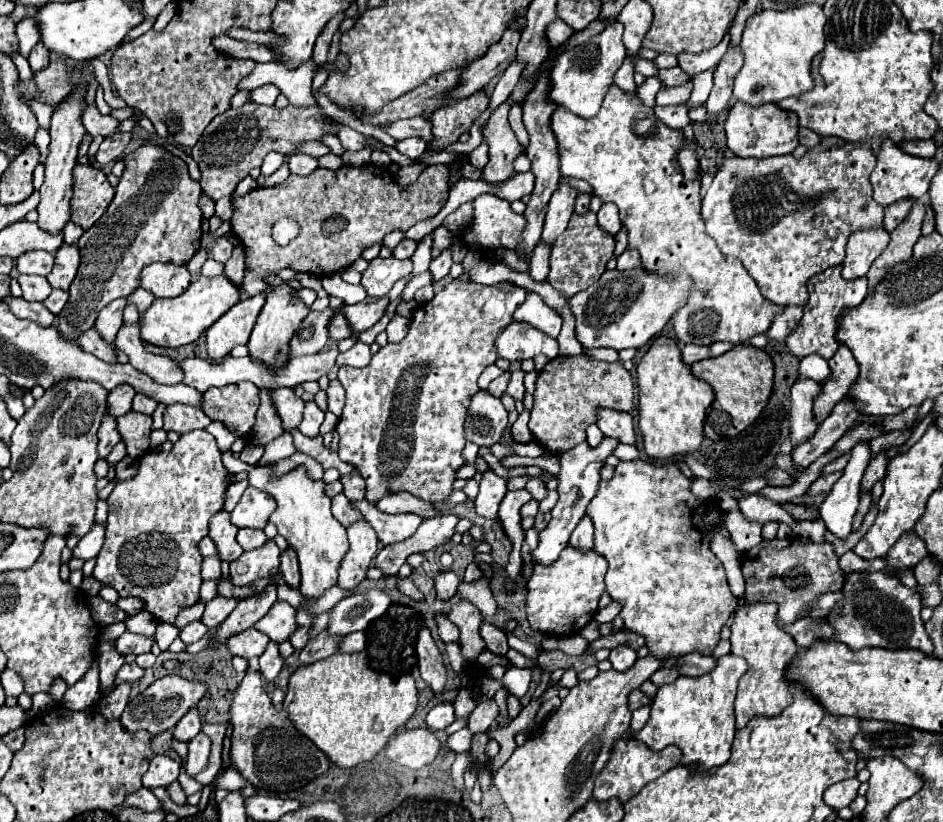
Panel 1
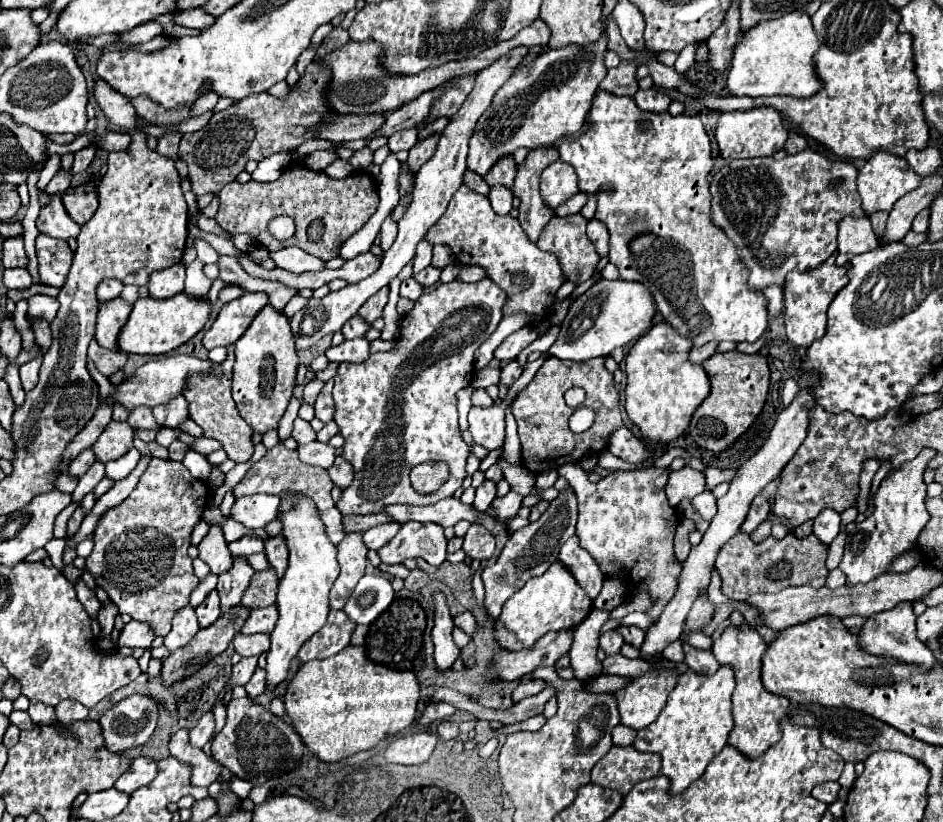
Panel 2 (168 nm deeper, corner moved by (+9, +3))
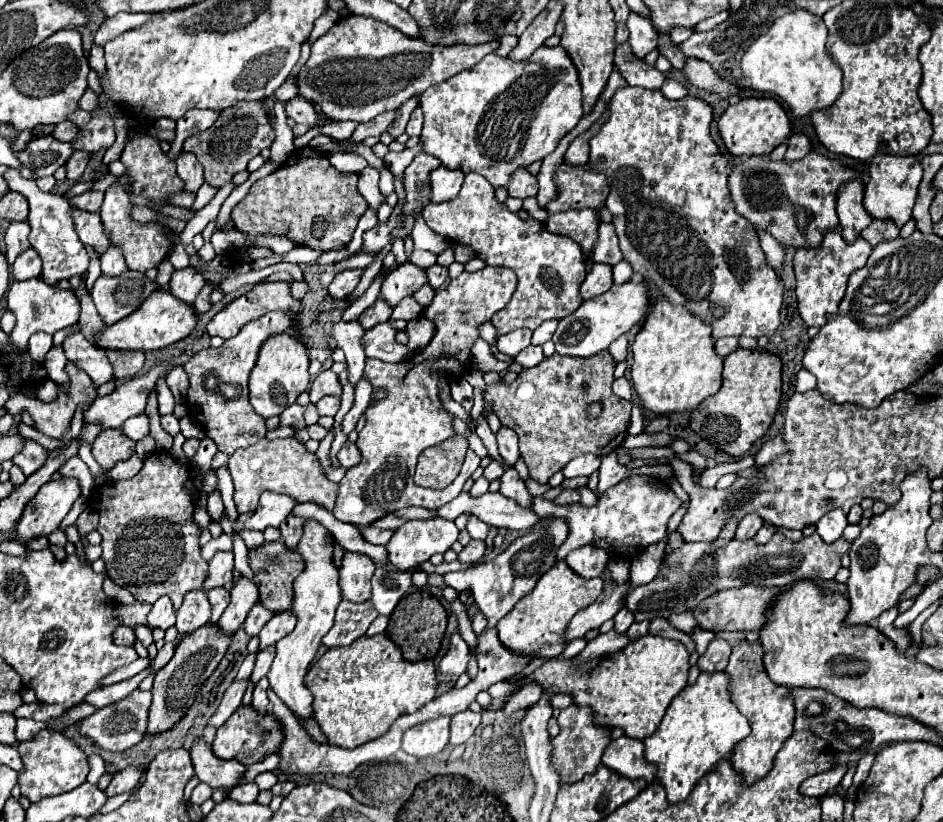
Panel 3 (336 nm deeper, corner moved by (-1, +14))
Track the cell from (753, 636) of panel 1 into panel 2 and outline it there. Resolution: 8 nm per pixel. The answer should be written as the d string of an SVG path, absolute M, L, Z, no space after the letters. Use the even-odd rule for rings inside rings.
M730 625L720 635L720 639L716 639L712 645L712 653L720 661L720 665L732 667L732 671L736 675L736 689L732 695L734 729L730 733L728 745L736 747L750 759L760 757L760 753L764 753L770 745L774 745L782 737L782 729L778 725L780 725L780 719L790 709L790 701L786 697L768 693L760 681L760 667L762 667L760 659L762 659L764 651L766 651L766 643L754 629L750 629L750 625L744 625L742 629L736 629Z

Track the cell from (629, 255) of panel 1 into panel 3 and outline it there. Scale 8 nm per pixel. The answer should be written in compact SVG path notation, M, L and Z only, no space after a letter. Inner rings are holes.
M624 260L620 264L616 264L616 268L614 268L614 282L616 284L622 284L622 282L630 280L630 276L632 276L632 268Z

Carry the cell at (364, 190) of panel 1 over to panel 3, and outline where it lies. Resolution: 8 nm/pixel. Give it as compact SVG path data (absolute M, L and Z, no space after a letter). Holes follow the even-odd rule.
M310 146L294 152L292 160L252 184L248 196L232 212L234 226L248 234L288 236L300 246L324 252L340 250L348 244L360 216L368 210L368 202L356 188L358 174L338 172L326 154Z

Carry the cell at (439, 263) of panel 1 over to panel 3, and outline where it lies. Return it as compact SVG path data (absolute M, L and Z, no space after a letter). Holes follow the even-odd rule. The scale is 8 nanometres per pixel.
M434 264L434 266L426 268L426 276L428 276L430 286L432 286L434 290L440 290L440 288L446 284L446 280L448 280L448 268L444 268L444 266L440 266L440 264Z

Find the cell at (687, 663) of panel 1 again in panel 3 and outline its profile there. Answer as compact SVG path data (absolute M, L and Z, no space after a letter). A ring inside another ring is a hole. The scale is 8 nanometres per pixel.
M714 638L708 646L708 650L700 656L698 660L698 668L702 672L716 672L716 670L724 670L730 658L730 644L722 638Z

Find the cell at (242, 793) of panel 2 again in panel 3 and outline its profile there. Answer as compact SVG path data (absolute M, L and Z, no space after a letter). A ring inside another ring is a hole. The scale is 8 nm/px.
M262 772L262 774L258 774L256 776L256 780L254 780L256 784L258 784L258 788L260 790L270 790L276 782L278 782L278 776L274 774L274 772Z

